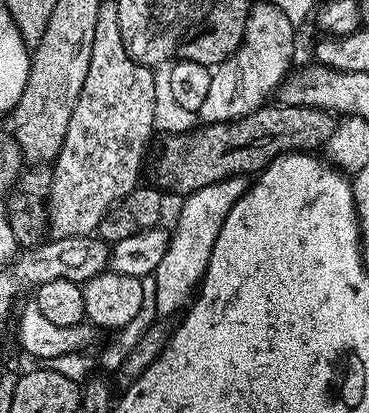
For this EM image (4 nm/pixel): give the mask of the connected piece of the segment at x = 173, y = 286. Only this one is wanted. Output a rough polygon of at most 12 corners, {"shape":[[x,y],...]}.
{"shape":[[229,176],[190,192],[154,272],[158,317],[188,303],[227,213]]}

